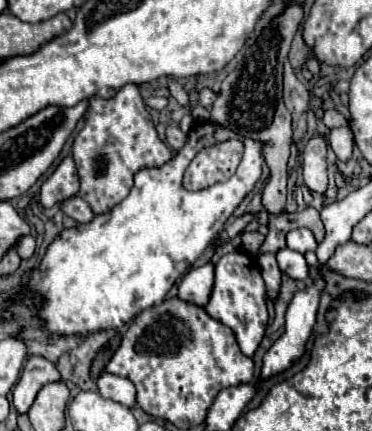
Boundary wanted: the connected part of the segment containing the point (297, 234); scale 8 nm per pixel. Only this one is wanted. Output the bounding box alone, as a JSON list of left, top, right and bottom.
[288,228,316,254]

